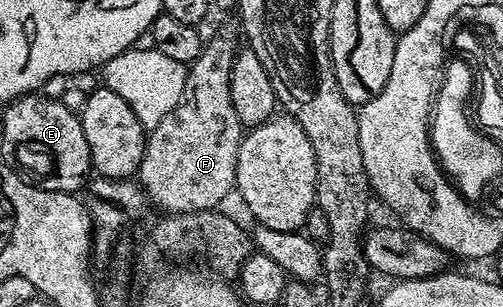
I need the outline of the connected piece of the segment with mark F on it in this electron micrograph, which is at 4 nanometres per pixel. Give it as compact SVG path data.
M216 36L213 40L209 39L205 43L204 49L200 51L200 57L195 60L193 64L187 65L187 76L185 78L185 86L182 87L182 96L178 99L178 104L158 125L154 126L147 133L144 142L144 157L140 163L140 170L138 173L138 183L144 189L144 195L149 201L152 200L158 207L164 208L165 213L175 214L178 212L206 212L220 206L220 203L227 198L228 195L233 195L236 186L236 167L238 166L238 150L240 149L240 142L245 135L246 129L241 124L238 114L234 114L234 102L230 98L230 70L232 69L232 57L234 55L234 47L224 36Z

